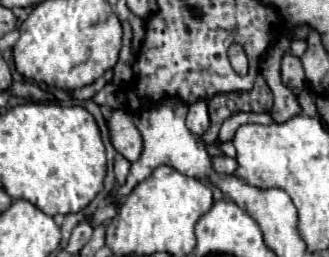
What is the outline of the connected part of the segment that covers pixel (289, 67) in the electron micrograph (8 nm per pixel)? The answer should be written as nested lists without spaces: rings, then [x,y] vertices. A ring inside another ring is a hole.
[[[284,54],[282,58],[282,82],[292,88],[296,94],[302,92],[302,88],[306,86],[306,76],[304,76],[304,68],[300,66],[300,58],[294,54]]]

